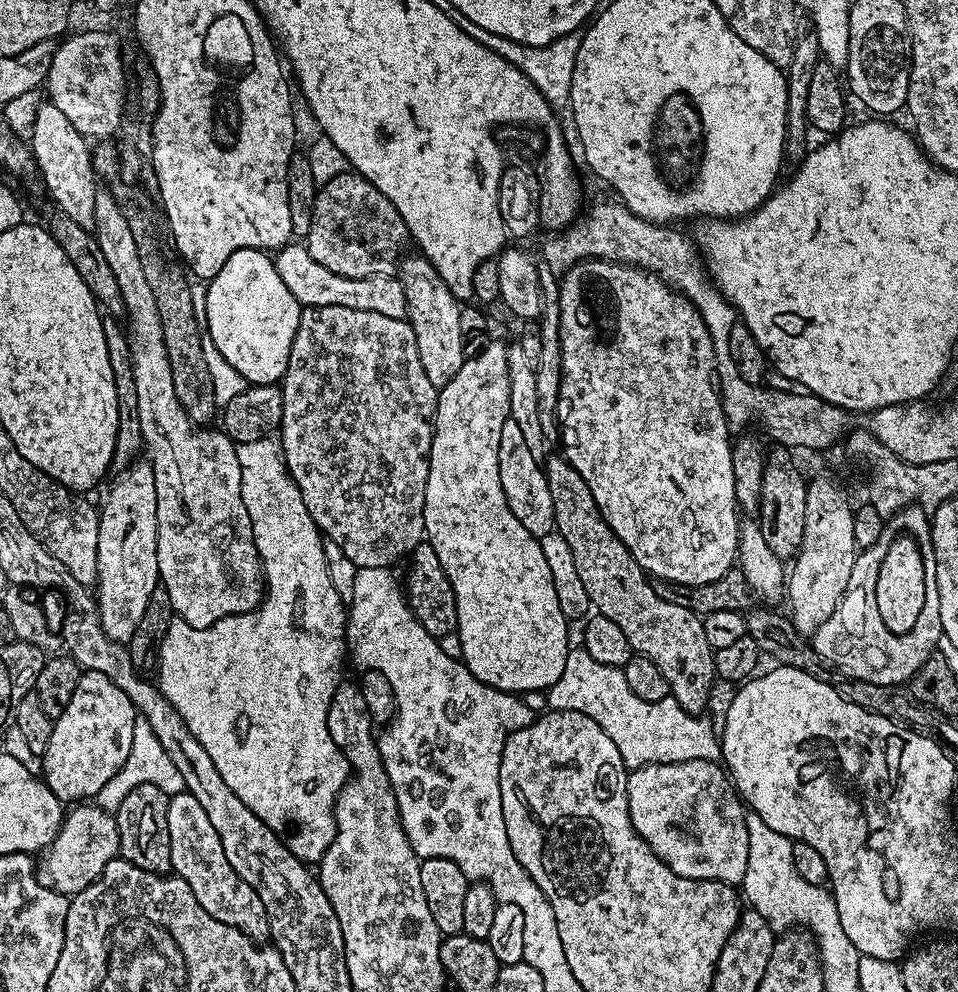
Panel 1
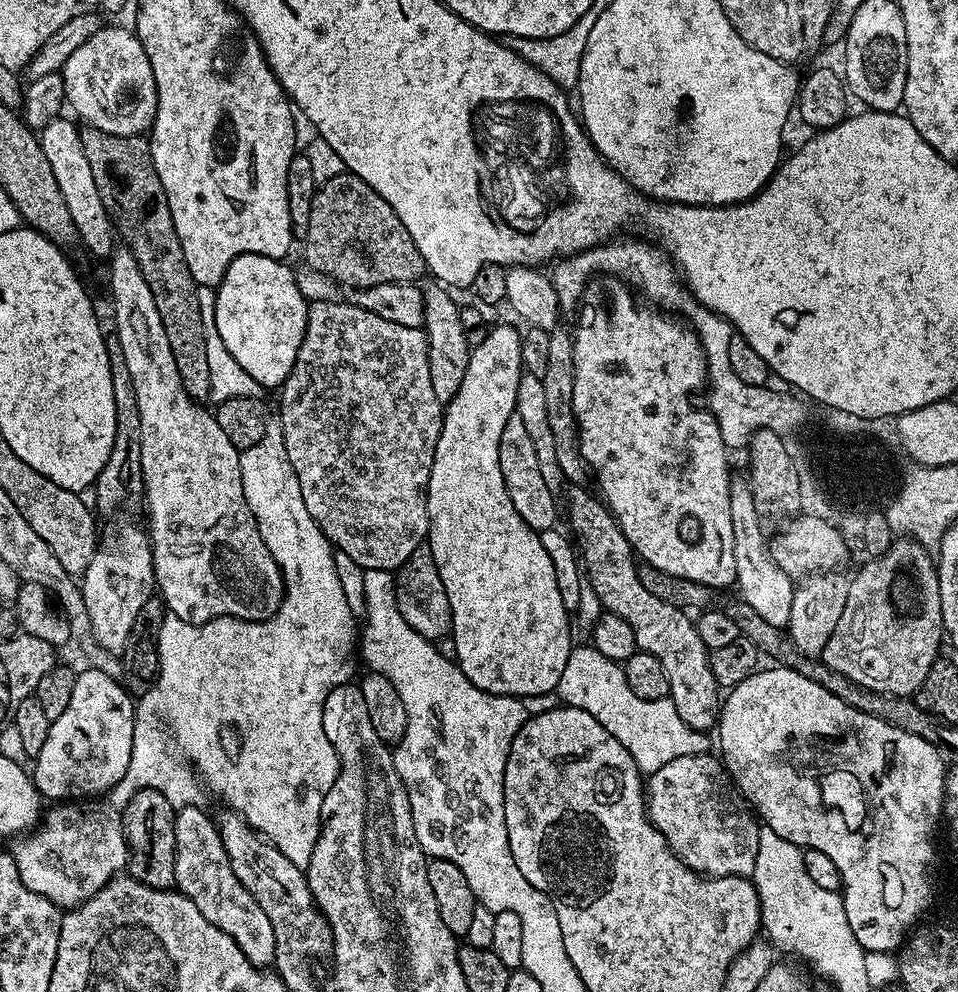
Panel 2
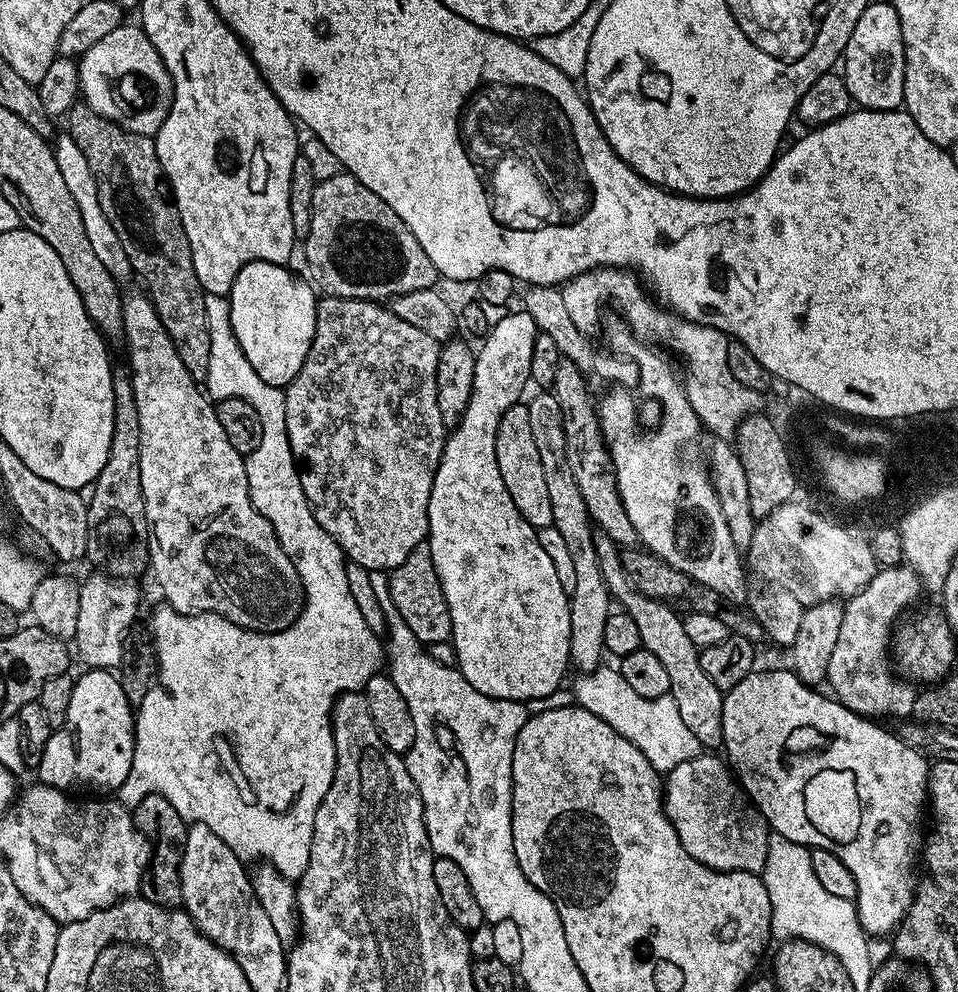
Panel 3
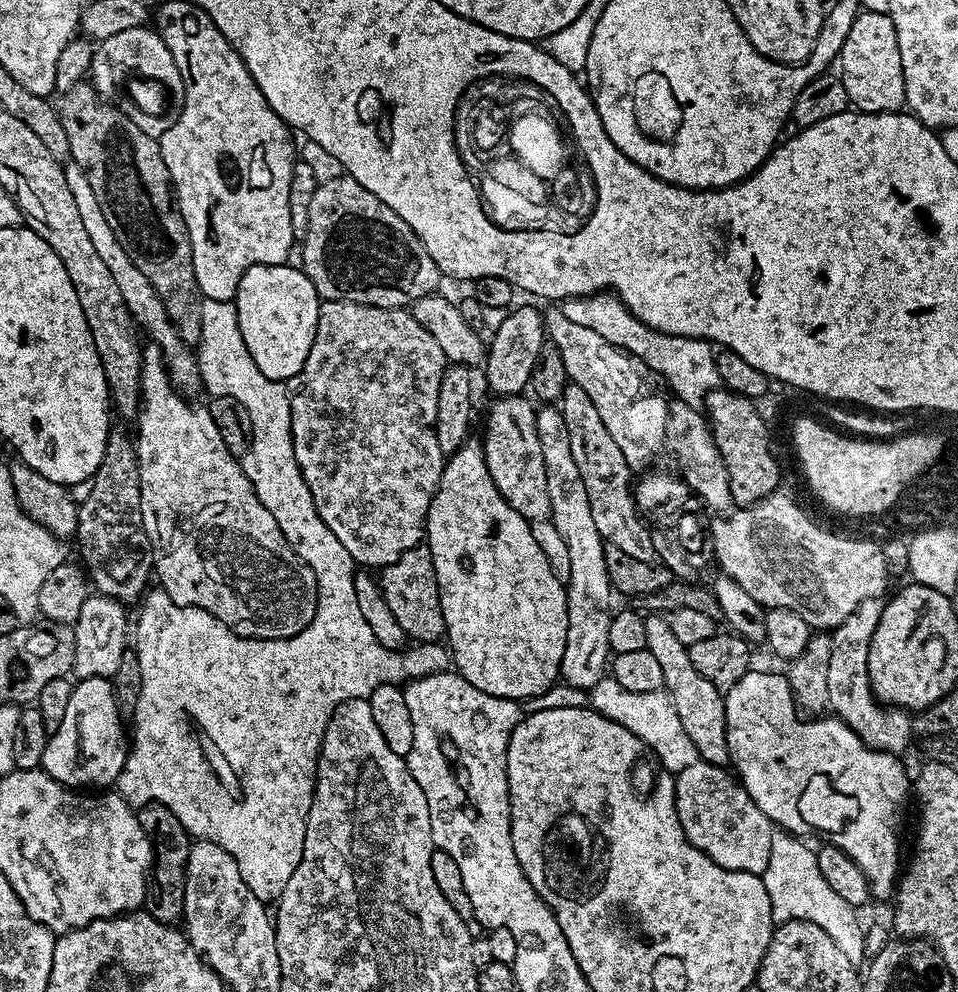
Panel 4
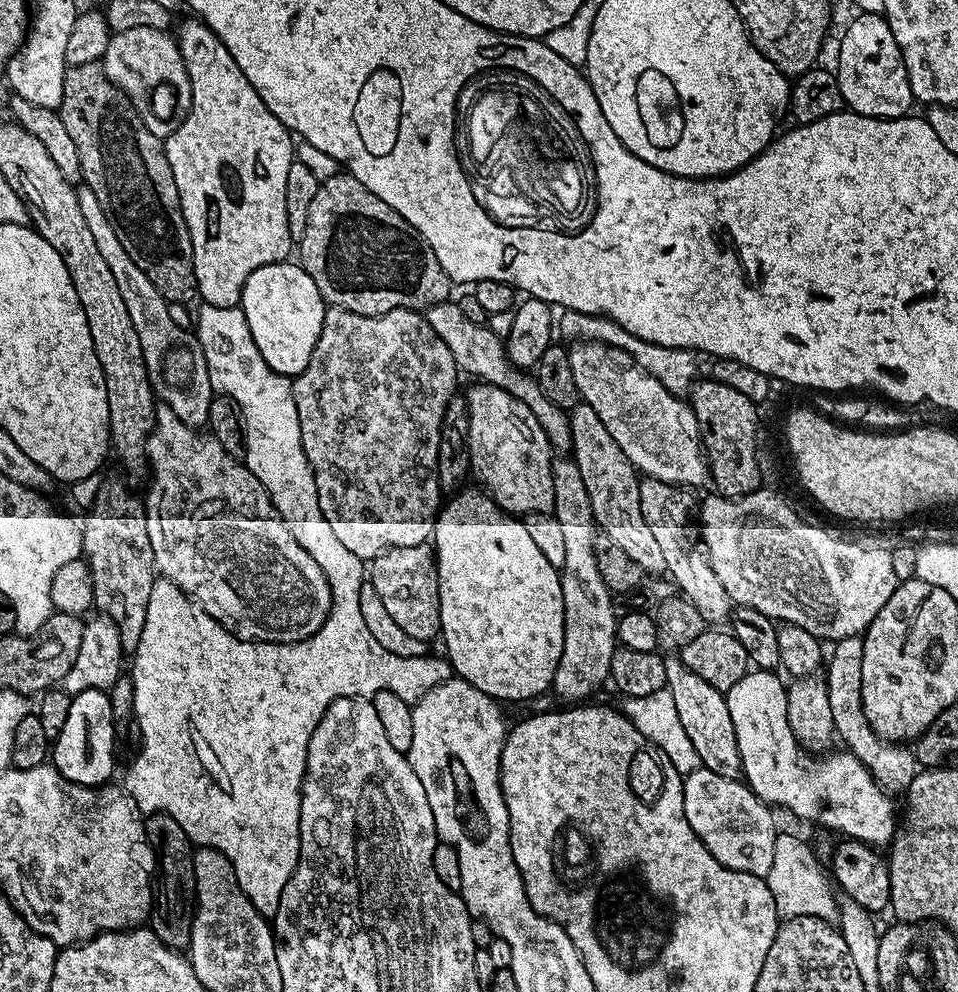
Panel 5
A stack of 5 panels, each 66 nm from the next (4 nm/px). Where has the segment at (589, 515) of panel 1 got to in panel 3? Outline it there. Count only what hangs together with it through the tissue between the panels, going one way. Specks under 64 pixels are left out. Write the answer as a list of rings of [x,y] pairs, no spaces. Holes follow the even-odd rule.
[[[600,534],[595,537],[596,553],[598,554],[598,566],[602,572],[604,585],[608,588],[608,595],[617,605],[622,606],[623,611],[634,618],[638,626],[641,645],[650,650],[662,662],[666,675],[670,677],[672,691],[670,695],[678,706],[678,714],[682,714],[682,722],[692,731],[694,738],[708,750],[716,750],[724,743],[724,731],[722,730],[722,706],[724,705],[725,693],[720,691],[706,673],[702,670],[700,661],[700,649],[690,642],[686,635],[686,628],[681,613],[676,613],[671,603],[662,600],[652,600],[633,588],[632,583],[624,577],[620,567],[621,549],[608,536]]]

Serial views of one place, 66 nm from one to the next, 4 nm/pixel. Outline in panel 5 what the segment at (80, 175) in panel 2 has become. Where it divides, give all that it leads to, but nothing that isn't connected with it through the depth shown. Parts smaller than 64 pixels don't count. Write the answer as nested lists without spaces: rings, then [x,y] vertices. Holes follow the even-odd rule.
[[[86,186],[76,188],[78,206],[82,206],[89,229],[92,231],[95,244],[102,253],[106,266],[110,266],[110,274],[118,282],[118,290],[122,290],[122,298],[126,302],[126,310],[130,310],[130,322],[134,322],[134,330],[138,330],[138,342],[142,342],[142,354],[148,371],[148,381],[152,384],[152,395],[157,401],[165,404],[186,426],[200,430],[207,425],[210,414],[210,402],[214,395],[210,382],[210,370],[206,366],[206,354],[200,345],[200,337],[195,331],[183,328],[172,317],[173,309],[164,295],[161,294],[138,270],[138,262],[126,254],[126,246],[114,234],[114,226],[110,226],[110,218],[106,218],[106,210],[98,206],[98,198],[94,198],[94,190]]]

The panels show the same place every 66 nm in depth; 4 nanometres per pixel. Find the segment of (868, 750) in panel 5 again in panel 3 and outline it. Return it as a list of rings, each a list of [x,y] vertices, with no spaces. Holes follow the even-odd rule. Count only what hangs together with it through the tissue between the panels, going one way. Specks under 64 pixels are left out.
[[[881,567],[874,574],[874,578],[870,578],[870,582],[862,591],[856,593],[844,604],[842,630],[838,630],[838,642],[834,642],[834,654],[830,654],[826,684],[827,687],[832,687],[830,692],[835,699],[858,713],[859,716],[869,718],[881,718],[880,716],[908,718],[912,716],[912,703],[915,702],[918,692],[917,689],[912,689],[915,687],[907,679],[901,678],[890,667],[890,637],[893,635],[898,621],[903,617],[900,615],[903,614],[904,607],[921,592],[920,578],[912,567]]]

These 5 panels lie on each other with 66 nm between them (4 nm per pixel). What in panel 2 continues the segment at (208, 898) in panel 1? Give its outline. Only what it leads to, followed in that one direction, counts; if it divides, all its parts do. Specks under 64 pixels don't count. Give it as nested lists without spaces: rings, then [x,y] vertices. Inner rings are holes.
[[[181,807],[174,822],[175,887],[183,896],[190,898],[198,910],[202,910],[202,918],[206,918],[206,922],[218,926],[218,930],[230,934],[230,938],[238,942],[248,961],[261,970],[267,969],[276,959],[274,926],[270,926],[266,910],[254,902],[254,894],[250,894],[250,890],[238,882],[238,874],[234,874],[230,866],[230,858],[226,854],[226,846],[222,846],[215,819],[207,816],[202,809],[192,807]]]

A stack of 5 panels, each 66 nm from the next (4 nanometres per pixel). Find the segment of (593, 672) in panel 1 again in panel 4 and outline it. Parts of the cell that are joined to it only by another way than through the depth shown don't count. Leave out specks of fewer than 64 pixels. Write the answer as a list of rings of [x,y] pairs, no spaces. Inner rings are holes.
[[[605,678],[590,689],[590,704],[606,718],[618,722],[618,726],[626,726],[630,734],[642,738],[649,753],[667,772],[681,772],[685,764],[692,764],[700,759],[694,742],[690,742],[690,734],[686,734],[682,727],[682,718],[678,718],[678,710],[674,710],[674,702],[667,691],[634,694],[634,690],[618,686],[616,680]]]

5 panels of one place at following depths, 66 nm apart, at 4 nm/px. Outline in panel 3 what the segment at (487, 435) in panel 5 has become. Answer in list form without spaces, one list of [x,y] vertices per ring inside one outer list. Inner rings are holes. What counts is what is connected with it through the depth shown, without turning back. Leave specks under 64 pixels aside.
[[[527,403],[511,404],[502,414],[496,434],[496,461],[498,470],[502,474],[502,482],[506,482],[506,490],[510,494],[510,498],[514,498],[514,506],[518,506],[518,514],[522,514],[522,518],[526,518],[526,522],[530,522],[532,528],[537,530],[551,528],[552,520],[548,516],[548,512],[552,509],[550,494],[546,494],[546,474],[542,474],[542,458],[538,458],[538,446],[534,446],[534,433],[530,430]]]

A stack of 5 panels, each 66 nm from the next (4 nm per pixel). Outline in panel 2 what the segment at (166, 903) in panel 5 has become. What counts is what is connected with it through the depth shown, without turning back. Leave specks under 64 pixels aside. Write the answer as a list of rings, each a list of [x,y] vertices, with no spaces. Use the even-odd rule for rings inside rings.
[[[143,788],[126,802],[122,810],[124,837],[128,840],[127,875],[148,884],[152,888],[172,888],[176,882],[176,843],[174,842],[174,822],[177,809],[162,794],[153,788]]]

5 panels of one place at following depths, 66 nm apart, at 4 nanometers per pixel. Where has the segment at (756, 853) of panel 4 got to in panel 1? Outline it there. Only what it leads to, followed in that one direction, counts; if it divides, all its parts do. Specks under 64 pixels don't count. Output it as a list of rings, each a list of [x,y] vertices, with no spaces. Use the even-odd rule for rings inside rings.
[[[715,760],[647,764],[628,774],[628,809],[634,830],[654,850],[674,874],[691,880],[717,880],[743,885],[746,862],[750,862],[750,834],[746,830],[748,812],[727,771]]]

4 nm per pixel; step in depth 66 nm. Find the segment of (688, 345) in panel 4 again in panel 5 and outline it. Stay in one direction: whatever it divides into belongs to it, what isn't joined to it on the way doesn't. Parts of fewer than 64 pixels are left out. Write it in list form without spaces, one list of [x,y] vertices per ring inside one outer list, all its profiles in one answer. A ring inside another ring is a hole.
[[[565,311],[563,315],[564,317],[561,320],[559,317],[558,328],[559,331],[561,328],[569,336],[569,341],[597,340],[603,344],[614,346],[620,352],[625,352],[643,372],[658,378],[658,382],[662,382],[662,386],[666,386],[666,390],[670,390],[673,396],[683,397],[691,389],[692,385],[697,383],[697,353],[686,348],[667,348],[666,346],[658,346],[657,344],[646,342],[642,338],[630,334],[622,326],[618,326],[606,316],[587,316],[581,312],[569,311]]]

